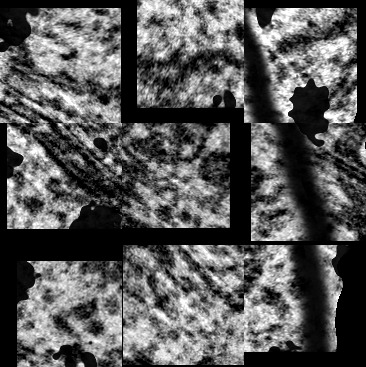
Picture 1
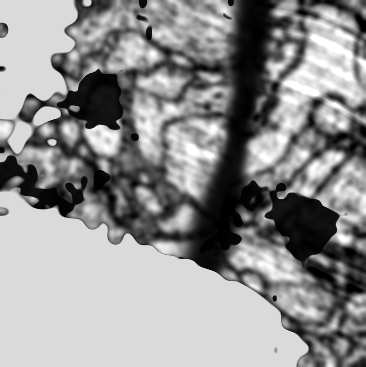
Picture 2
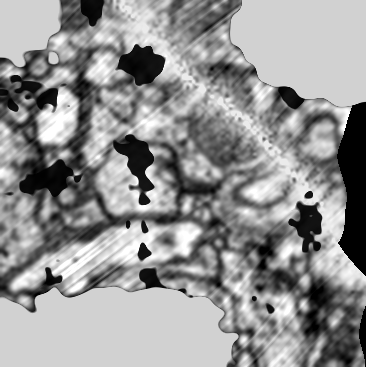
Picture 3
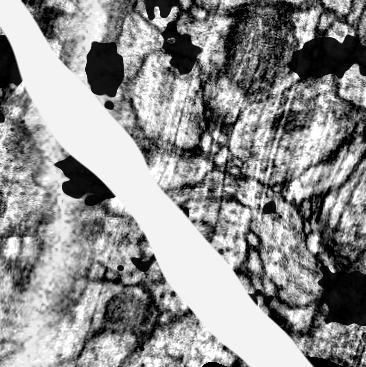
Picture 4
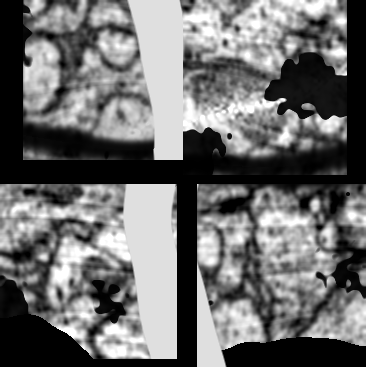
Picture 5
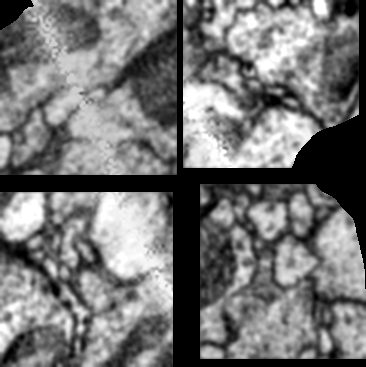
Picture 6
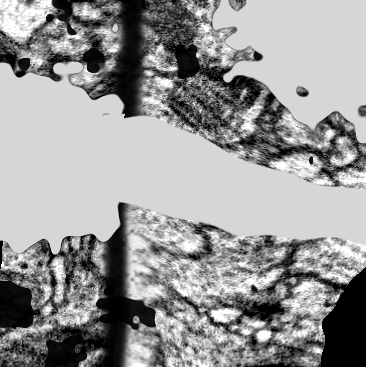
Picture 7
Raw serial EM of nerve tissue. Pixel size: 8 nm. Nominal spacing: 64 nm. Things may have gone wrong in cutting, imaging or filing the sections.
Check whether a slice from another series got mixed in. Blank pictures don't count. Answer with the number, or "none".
1

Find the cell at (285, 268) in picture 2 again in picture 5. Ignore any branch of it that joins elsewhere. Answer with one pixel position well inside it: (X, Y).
(286, 245)

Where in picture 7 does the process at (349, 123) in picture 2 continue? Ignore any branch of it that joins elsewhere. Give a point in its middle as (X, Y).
(303, 172)

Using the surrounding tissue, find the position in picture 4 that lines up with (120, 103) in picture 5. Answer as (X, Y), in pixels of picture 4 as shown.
(160, 61)

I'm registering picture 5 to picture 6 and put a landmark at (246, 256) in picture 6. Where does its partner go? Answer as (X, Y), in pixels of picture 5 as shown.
(293, 125)

